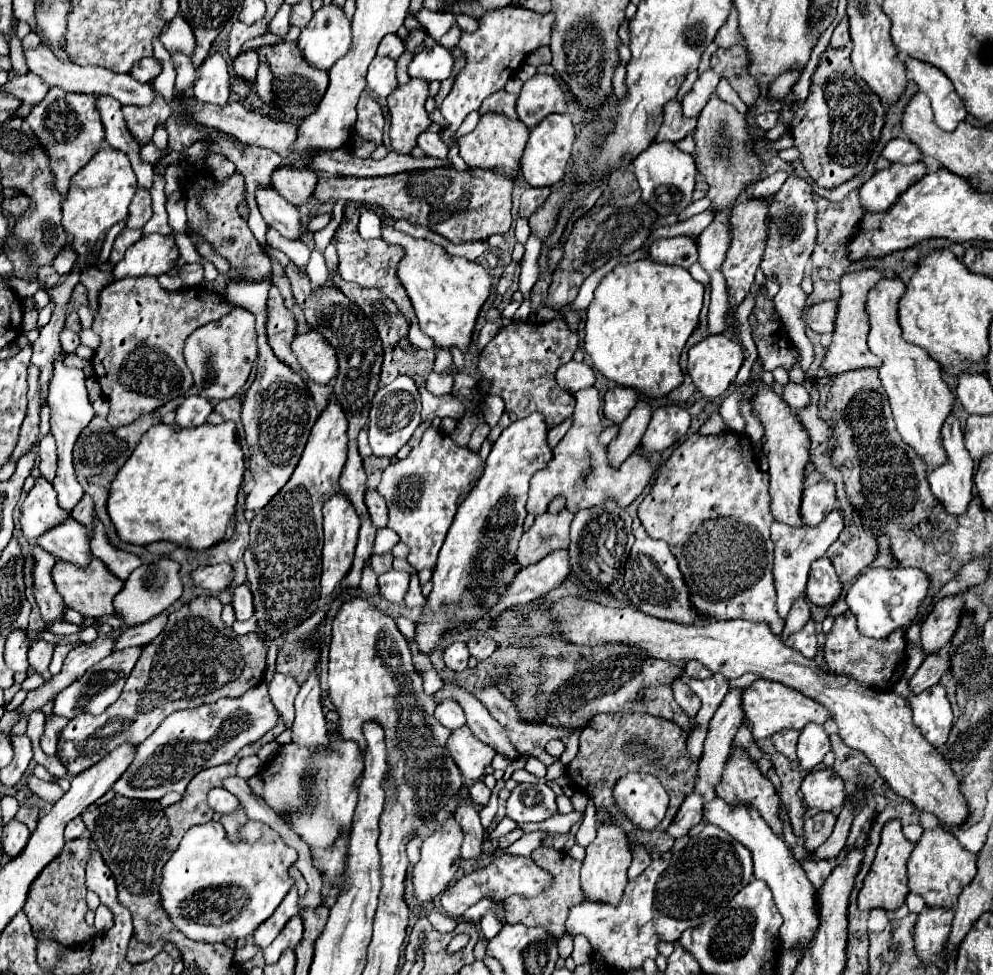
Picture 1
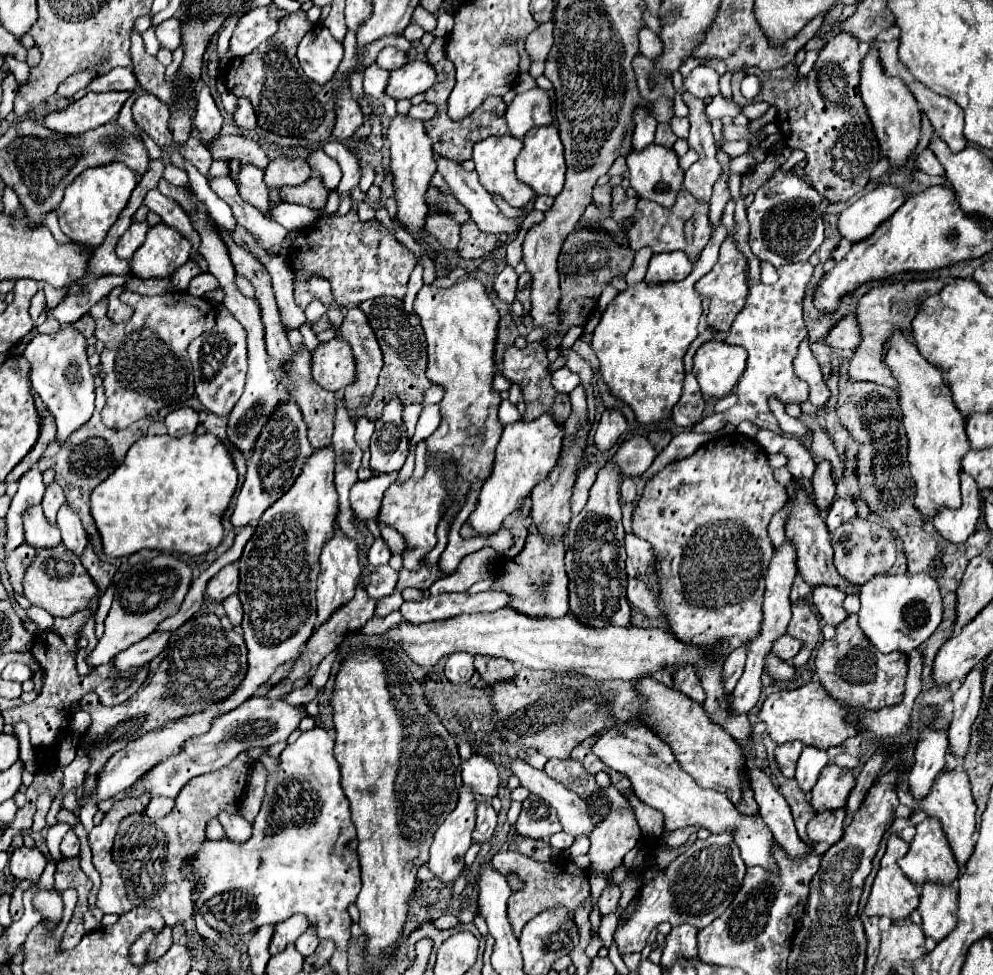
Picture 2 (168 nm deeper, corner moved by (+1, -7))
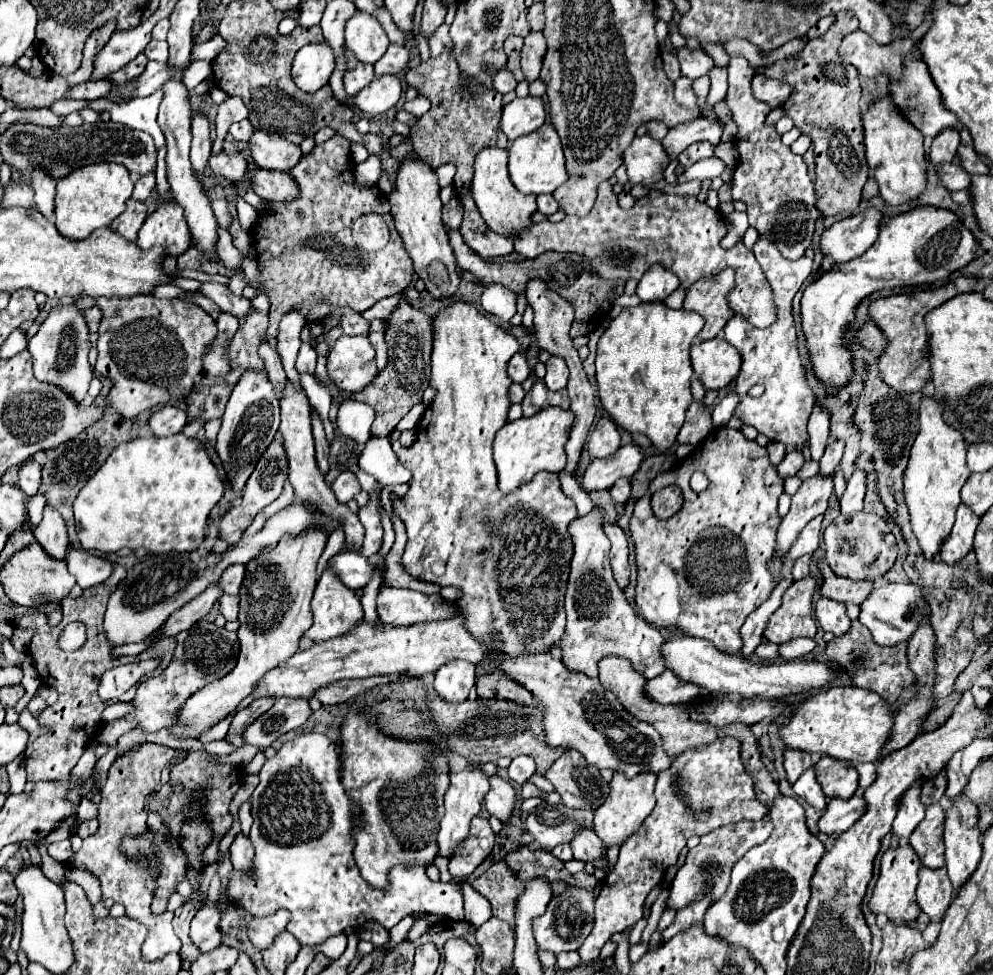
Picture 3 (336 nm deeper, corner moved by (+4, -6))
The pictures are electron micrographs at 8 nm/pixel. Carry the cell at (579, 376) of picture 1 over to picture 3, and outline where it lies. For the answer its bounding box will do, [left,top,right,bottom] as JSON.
[545,355,569,391]

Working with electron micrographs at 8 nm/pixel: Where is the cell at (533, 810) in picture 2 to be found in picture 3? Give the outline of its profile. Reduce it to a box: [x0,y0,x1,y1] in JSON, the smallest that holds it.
[525,805,593,851]

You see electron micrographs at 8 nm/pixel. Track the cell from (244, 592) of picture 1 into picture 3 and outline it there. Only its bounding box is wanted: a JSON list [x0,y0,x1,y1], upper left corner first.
[219,595,239,621]

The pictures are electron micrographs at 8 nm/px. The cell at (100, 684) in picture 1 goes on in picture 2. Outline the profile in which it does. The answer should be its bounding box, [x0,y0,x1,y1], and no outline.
[112,632,170,672]

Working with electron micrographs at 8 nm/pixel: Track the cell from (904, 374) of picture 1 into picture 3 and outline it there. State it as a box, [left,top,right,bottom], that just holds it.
[905,397,971,559]

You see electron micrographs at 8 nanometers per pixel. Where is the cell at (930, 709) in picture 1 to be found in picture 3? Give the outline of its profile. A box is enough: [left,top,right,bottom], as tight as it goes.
[891,785,925,839]

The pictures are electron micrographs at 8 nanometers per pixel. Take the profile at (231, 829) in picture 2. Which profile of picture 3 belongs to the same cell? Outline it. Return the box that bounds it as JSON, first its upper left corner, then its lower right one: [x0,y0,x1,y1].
[231,833,253,873]

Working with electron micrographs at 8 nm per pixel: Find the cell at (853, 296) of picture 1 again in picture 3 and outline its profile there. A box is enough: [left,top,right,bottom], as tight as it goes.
[869,275,975,393]

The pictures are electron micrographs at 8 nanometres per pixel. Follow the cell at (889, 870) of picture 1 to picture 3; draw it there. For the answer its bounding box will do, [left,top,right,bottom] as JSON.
[869,845,921,923]

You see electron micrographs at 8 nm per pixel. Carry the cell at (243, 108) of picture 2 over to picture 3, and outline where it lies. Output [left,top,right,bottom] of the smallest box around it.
[229,119,255,143]

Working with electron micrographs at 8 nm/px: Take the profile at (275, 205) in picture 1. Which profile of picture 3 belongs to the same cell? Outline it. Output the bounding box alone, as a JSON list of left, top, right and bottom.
[209,151,247,181]

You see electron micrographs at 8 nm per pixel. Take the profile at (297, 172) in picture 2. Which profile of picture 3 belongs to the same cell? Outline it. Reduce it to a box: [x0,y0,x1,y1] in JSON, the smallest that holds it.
[249,131,303,171]

